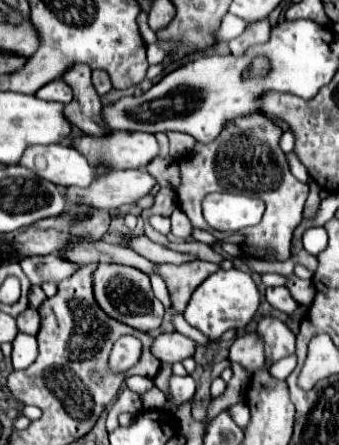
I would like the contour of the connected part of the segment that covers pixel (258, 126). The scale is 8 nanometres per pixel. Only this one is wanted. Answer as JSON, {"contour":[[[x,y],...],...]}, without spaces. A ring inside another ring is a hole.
{"contour":[[[239,118],[233,122],[241,134],[225,134],[209,146],[197,144],[191,152],[189,164],[179,164],[181,168],[181,188],[177,200],[181,210],[187,214],[193,226],[207,230],[207,222],[201,214],[201,200],[211,192],[239,192],[253,194],[261,198],[267,206],[263,220],[245,230],[245,244],[263,250],[263,260],[283,262],[291,256],[291,238],[295,228],[301,224],[303,206],[309,194],[309,186],[299,182],[287,166],[285,154],[279,148],[281,130],[271,118]]]}

